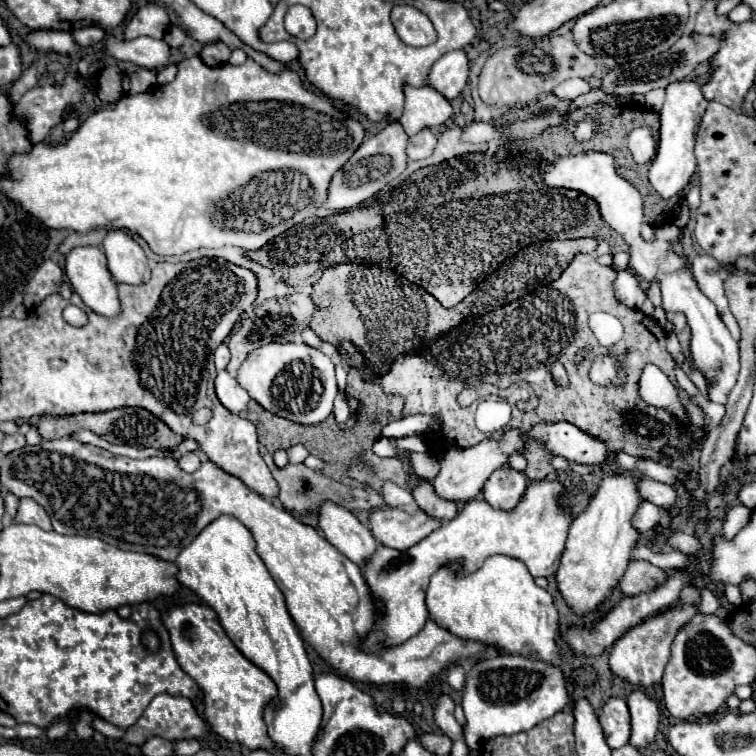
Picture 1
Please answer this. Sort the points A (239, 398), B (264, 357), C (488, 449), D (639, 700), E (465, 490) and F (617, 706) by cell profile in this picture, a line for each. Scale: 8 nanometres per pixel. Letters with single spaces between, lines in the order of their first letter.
A
B
C E
D
F

